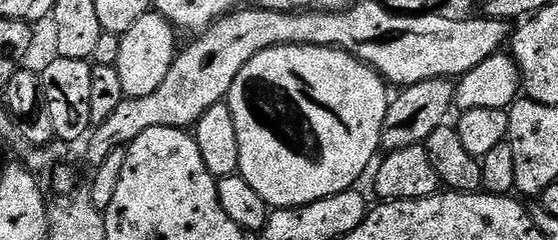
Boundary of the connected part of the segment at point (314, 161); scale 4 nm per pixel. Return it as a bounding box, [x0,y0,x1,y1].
[226,44,390,206]

